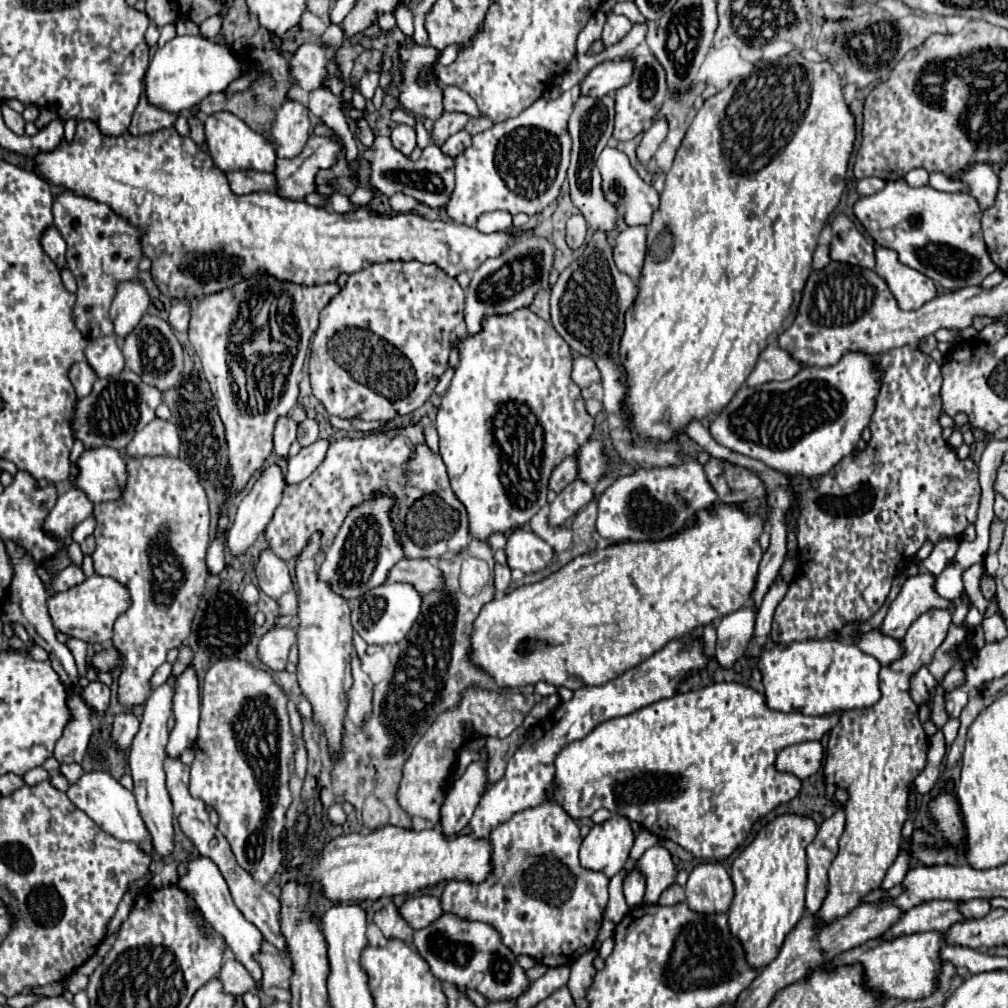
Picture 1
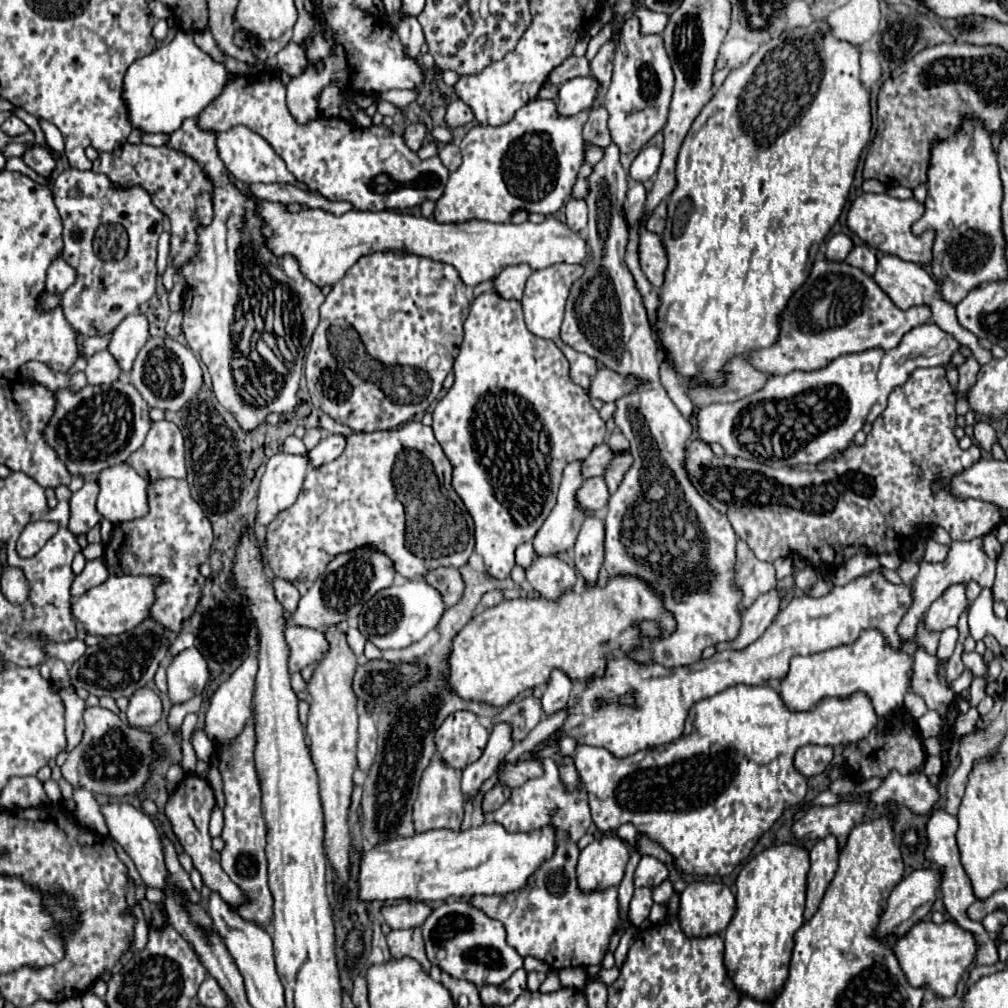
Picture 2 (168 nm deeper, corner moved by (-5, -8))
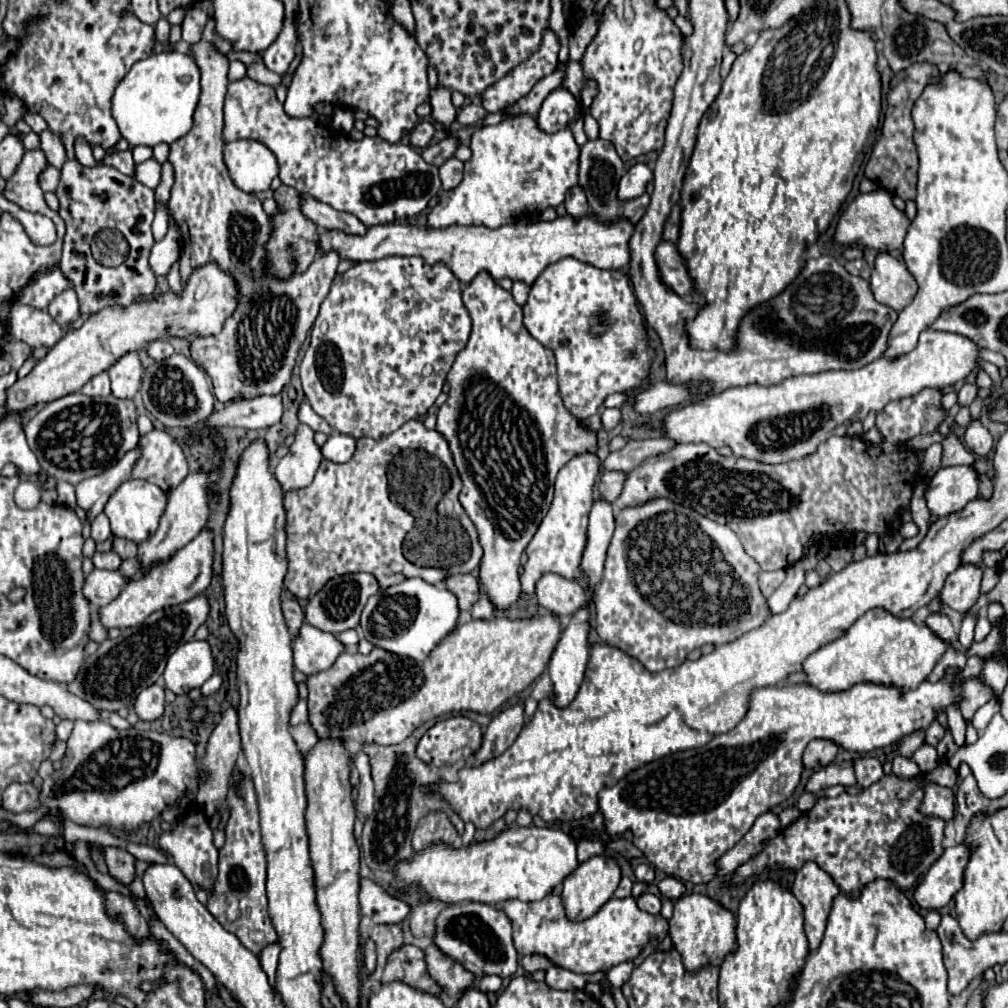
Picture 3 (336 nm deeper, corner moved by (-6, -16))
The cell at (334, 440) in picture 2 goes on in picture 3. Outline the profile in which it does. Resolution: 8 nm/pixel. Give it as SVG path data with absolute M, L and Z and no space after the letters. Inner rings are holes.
M332 434L322 446L322 456L330 462L348 462L356 450L356 440L346 434Z

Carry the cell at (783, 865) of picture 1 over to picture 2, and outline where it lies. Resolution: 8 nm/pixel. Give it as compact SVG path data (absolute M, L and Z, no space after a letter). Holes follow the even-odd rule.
M791 844L767 848L741 868L735 882L737 910L723 936L727 976L739 994L759 1002L773 1002L781 994L789 972L793 932L797 932L805 922L803 910L807 872L807 850Z

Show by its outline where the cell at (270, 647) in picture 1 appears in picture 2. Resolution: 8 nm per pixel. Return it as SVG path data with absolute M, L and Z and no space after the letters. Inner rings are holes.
M289 626L285 630L285 638L289 644L289 672L299 672L309 664L317 664L323 660L329 650L329 642L321 630L305 628L305 626Z

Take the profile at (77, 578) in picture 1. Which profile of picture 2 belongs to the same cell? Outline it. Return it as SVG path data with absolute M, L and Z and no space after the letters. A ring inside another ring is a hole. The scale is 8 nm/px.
M95 558L95 560L87 562L85 568L83 568L83 572L75 578L75 582L71 586L71 596L79 598L83 592L87 592L87 590L103 584L107 578L109 578L109 570L107 570L103 558Z

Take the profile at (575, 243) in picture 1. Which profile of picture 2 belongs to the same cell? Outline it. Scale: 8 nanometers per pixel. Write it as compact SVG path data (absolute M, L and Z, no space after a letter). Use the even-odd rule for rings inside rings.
M569 198L565 204L565 214L567 214L567 224L573 230L585 230L587 224L587 204L581 198Z

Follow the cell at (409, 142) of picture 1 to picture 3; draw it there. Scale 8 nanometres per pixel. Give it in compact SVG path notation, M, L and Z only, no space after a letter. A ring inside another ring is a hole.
M420 122L410 134L410 144L414 148L426 148L430 144L432 136L434 136L434 126L430 122Z

